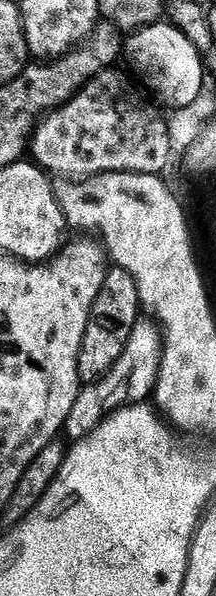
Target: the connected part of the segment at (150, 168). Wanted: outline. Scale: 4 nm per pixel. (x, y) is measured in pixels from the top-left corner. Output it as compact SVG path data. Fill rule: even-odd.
M119 69L100 70L99 75L90 79L68 103L56 106L56 111L54 108L38 124L30 140L29 151L30 154L35 154L34 162L44 172L71 181L94 179L96 175L109 173L164 174L163 170L171 159L171 131L167 128L162 113L143 100L144 92L131 84L132 76L128 75L122 75Z

